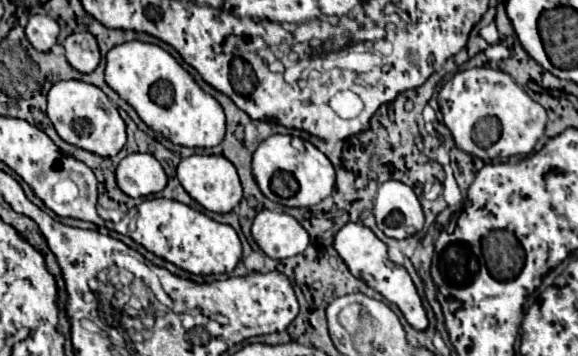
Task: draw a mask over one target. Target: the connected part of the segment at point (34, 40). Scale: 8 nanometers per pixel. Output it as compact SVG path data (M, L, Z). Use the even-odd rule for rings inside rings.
M32 16L26 26L26 38L38 52L50 52L58 42L60 28L50 16Z

